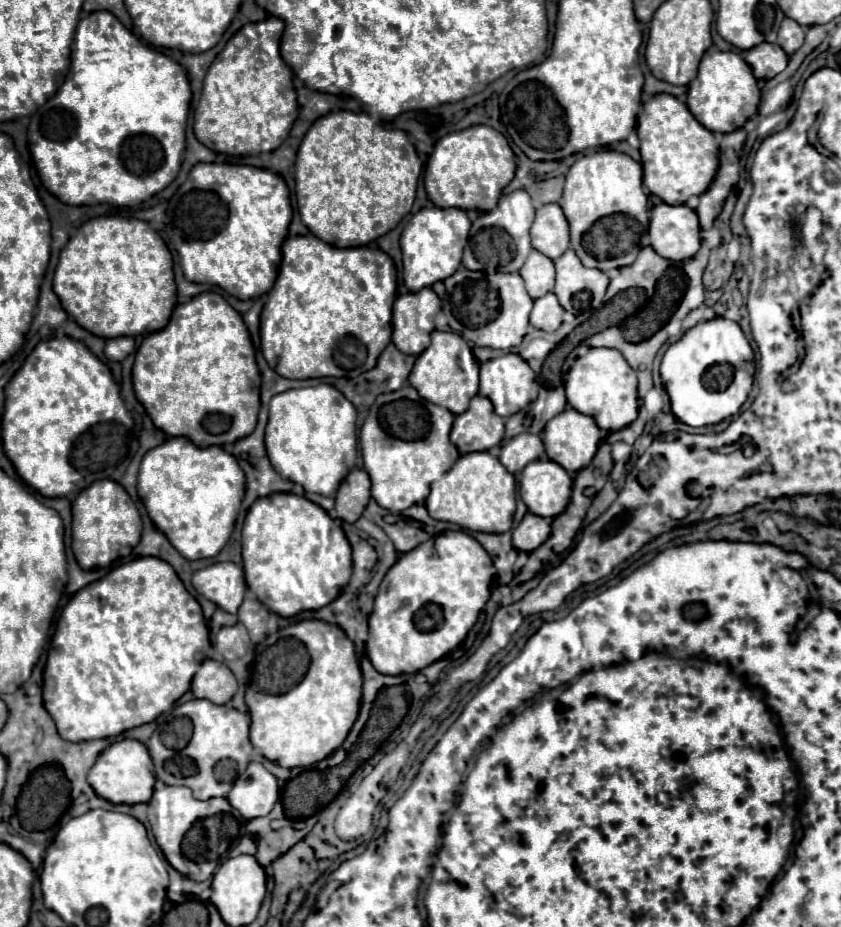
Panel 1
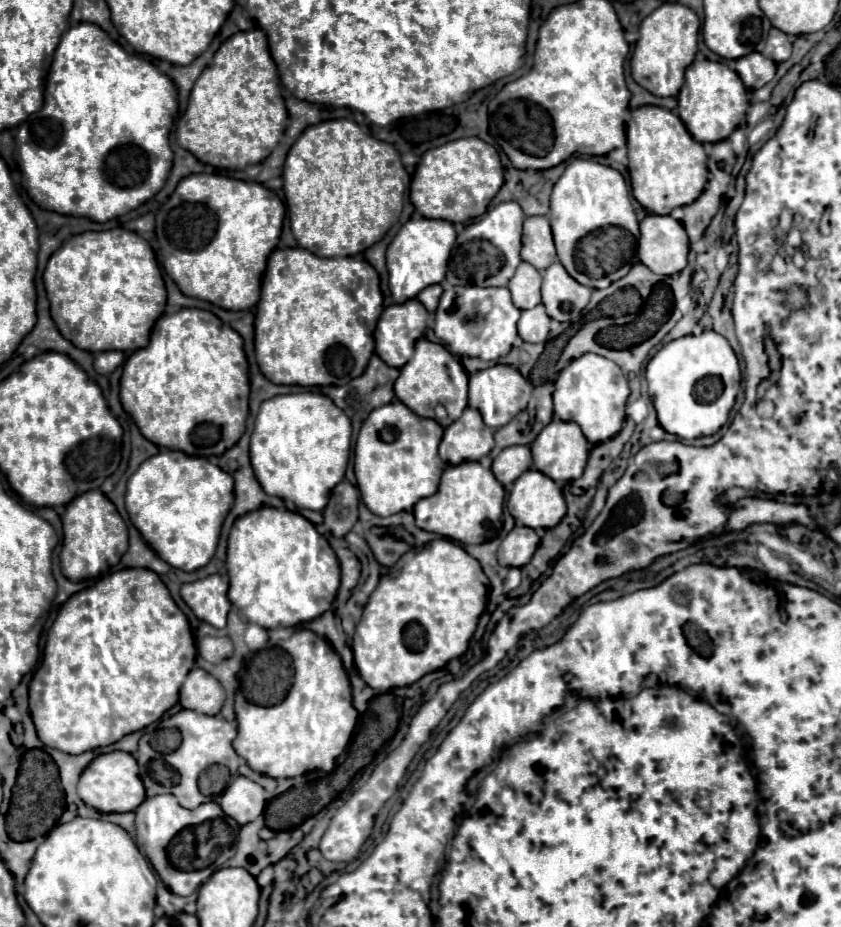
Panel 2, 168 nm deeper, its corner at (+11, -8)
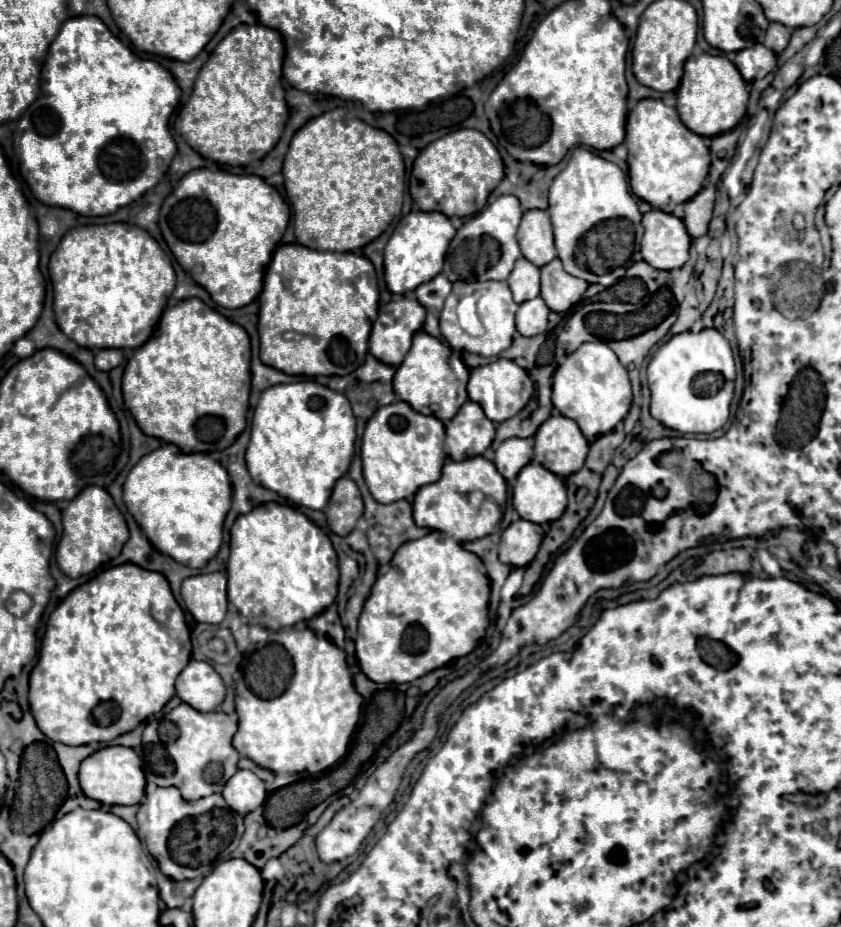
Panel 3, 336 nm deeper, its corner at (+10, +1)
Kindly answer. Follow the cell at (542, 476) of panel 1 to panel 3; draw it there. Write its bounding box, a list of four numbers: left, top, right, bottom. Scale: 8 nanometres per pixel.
[513,461,567,523]

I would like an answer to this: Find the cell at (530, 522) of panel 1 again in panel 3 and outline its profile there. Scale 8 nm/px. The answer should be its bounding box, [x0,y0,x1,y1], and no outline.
[499,519,545,569]

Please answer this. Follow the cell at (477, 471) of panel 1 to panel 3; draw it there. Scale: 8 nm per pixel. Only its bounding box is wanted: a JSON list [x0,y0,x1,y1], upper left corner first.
[413,457,507,541]

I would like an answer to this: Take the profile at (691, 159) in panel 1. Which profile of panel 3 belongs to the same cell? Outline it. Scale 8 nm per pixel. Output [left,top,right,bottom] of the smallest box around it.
[625,99,711,213]

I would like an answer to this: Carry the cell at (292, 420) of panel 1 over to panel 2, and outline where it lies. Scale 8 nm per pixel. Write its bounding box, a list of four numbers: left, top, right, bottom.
[250,392,350,512]

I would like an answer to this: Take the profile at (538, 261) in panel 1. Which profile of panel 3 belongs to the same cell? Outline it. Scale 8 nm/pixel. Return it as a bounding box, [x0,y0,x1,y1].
[507,257,539,303]

